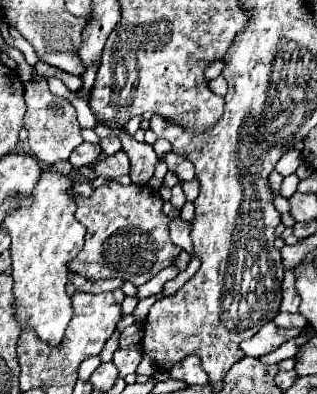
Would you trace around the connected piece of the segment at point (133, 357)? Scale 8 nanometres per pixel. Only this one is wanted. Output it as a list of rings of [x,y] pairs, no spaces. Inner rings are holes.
[[[132,346],[132,348],[118,348],[114,352],[114,358],[112,358],[112,362],[118,368],[118,376],[120,378],[136,372],[136,366],[140,364],[140,360],[142,360],[142,354],[140,354],[140,350],[136,346]]]

